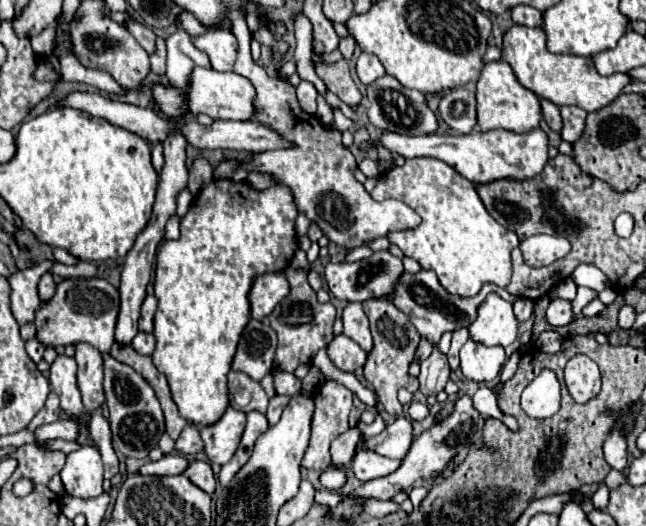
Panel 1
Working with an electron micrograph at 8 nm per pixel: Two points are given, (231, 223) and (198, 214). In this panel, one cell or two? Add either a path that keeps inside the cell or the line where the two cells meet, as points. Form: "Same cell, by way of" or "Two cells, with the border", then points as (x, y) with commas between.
Same cell, by way of (206, 224)

